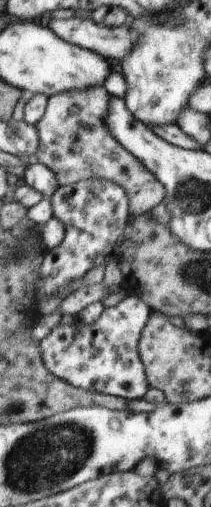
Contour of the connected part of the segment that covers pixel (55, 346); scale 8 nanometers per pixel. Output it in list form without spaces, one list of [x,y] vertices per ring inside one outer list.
[[[127,296],[116,306],[104,308],[94,323],[84,323],[75,317],[70,325],[57,324],[50,334],[39,341],[41,358],[46,369],[74,387],[101,394],[142,399],[149,390],[138,344],[152,312],[138,297]]]

